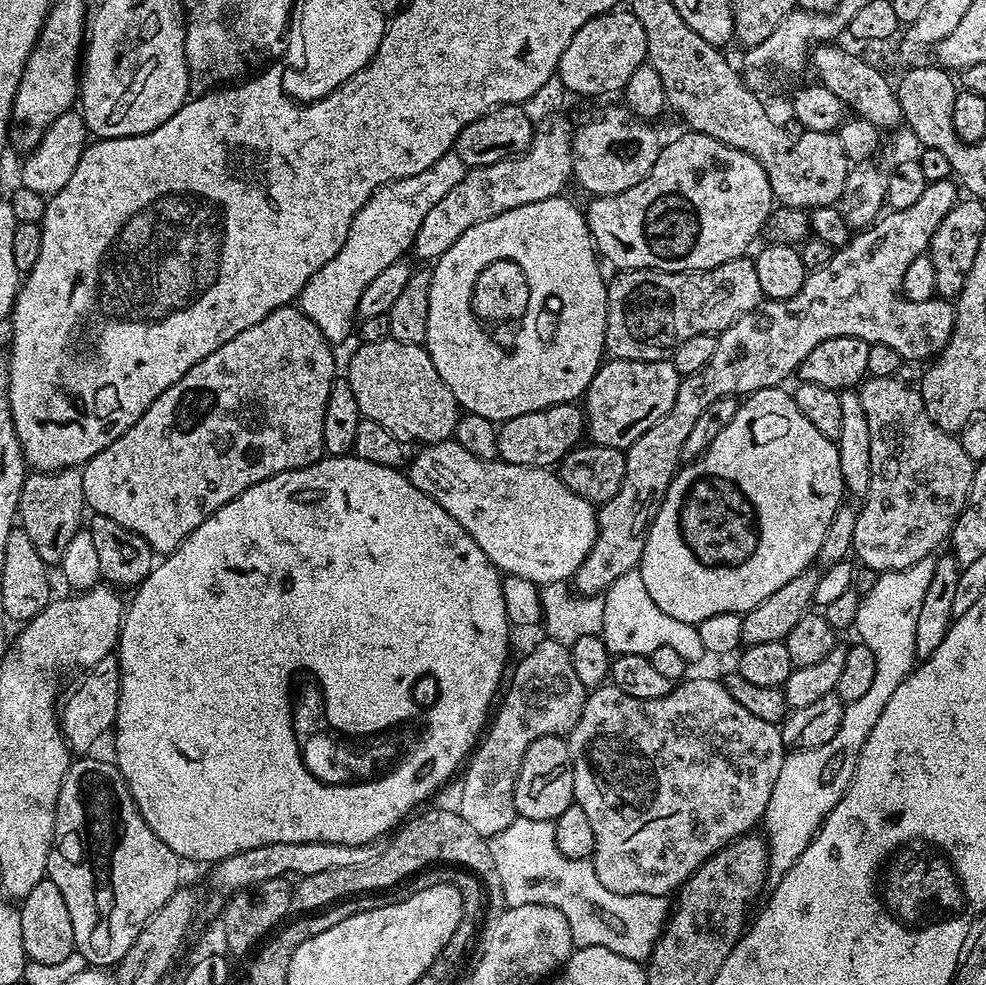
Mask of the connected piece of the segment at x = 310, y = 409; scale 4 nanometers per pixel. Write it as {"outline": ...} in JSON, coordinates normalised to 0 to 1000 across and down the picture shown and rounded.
{"outline":[[[289,311],[278,314],[274,320],[266,323],[266,327],[245,335],[240,341],[233,343],[233,347],[221,351],[217,359],[202,365],[184,386],[176,388],[176,392],[172,392],[164,401],[156,404],[154,411],[144,420],[144,424],[140,424],[140,428],[136,428],[136,432],[132,432],[132,437],[128,437],[116,450],[108,453],[108,457],[103,457],[94,467],[84,472],[83,497],[86,513],[96,523],[112,526],[120,530],[120,534],[128,534],[128,538],[139,540],[151,552],[155,561],[175,560],[192,540],[205,534],[210,524],[215,524],[225,514],[241,506],[251,495],[287,479],[318,471],[330,462],[327,428],[331,420],[331,408],[335,404],[335,396],[343,386],[341,361],[337,357],[340,357],[338,350],[333,348],[327,335],[323,335],[323,331],[318,331],[318,327],[314,327],[314,323],[310,323],[310,319],[304,316],[303,312]]]}

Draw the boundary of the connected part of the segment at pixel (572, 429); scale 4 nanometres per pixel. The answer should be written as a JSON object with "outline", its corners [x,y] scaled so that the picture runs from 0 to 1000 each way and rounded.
{"outline":[[[583,409],[563,410],[525,424],[517,424],[506,431],[504,464],[514,471],[524,471],[534,475],[556,475],[567,472],[574,460],[585,454],[587,443],[594,439],[592,419]]]}

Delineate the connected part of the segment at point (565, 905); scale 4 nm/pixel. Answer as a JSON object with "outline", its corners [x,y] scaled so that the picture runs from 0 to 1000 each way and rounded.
{"outline":[[[522,832],[509,847],[498,850],[493,869],[507,892],[507,906],[516,922],[534,918],[553,918],[570,924],[578,940],[581,959],[615,960],[631,973],[656,976],[665,953],[672,946],[680,929],[677,910],[659,908],[623,908],[606,895],[604,884],[596,873],[579,873],[569,868],[561,854],[561,834]]]}

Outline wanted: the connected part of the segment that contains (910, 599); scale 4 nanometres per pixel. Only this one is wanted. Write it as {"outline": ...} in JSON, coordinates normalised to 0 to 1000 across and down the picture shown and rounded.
{"outline":[[[943,563],[914,581],[889,584],[884,598],[875,602],[866,642],[872,645],[869,646],[871,653],[886,664],[886,692],[882,692],[882,701],[878,701],[870,713],[859,716],[858,729],[842,753],[829,759],[813,759],[810,763],[803,761],[796,766],[773,834],[773,845],[779,859],[779,876],[784,882],[802,881],[813,863],[817,863],[819,856],[828,850],[832,838],[856,809],[856,803],[864,793],[868,769],[872,765],[882,736],[895,725],[899,713],[903,713],[903,705],[907,705],[907,701],[925,681],[930,667],[927,644],[931,636],[931,619],[935,619],[935,607],[939,607],[943,587],[947,587],[949,570],[950,565]]]}

